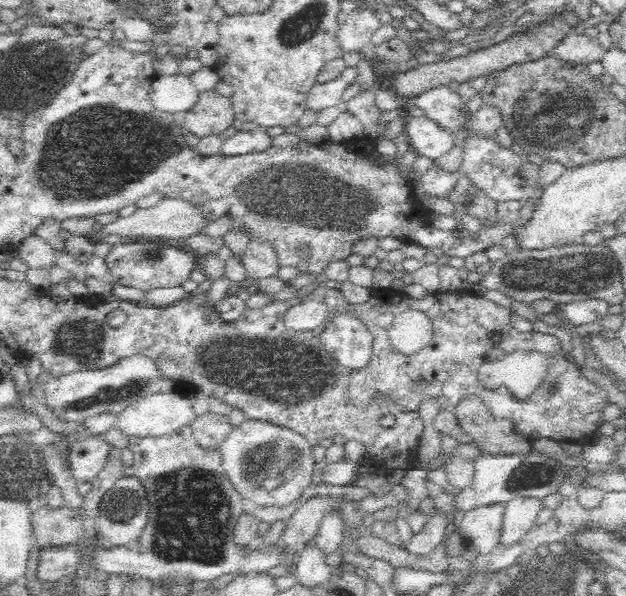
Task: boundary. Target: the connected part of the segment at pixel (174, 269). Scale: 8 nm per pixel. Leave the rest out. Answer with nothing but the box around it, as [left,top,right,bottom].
[105,241,196,289]

